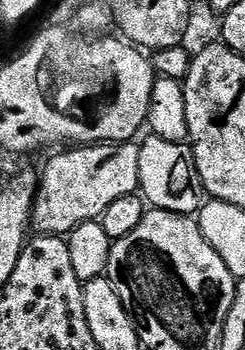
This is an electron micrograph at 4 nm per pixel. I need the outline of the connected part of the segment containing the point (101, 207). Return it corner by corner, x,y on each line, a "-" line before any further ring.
126,142
124,144
90,144
88,146
73,146
68,150
58,151
45,164
45,169
40,169
39,183
37,186
37,198
33,202
33,215
31,217
32,223
37,224
36,231
46,236
65,236
66,234
78,228
83,222
88,220
97,220
107,210
107,206
111,206
111,202
116,202
117,199
124,196
134,195
140,189
141,183
139,182
139,147
136,143

